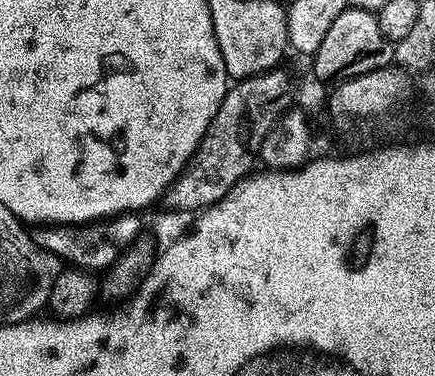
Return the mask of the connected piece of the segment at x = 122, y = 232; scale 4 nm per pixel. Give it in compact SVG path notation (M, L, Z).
M121 212L120 215L86 224L45 224L31 229L32 240L61 262L77 268L89 270L106 270L122 254L130 242L142 231L139 215Z

